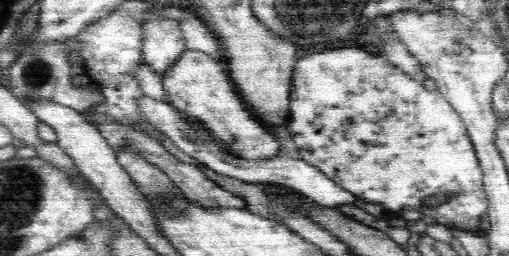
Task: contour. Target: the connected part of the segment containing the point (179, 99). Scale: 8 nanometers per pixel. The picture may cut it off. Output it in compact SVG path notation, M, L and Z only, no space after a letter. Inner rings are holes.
M188 48L180 53L175 62L161 77L167 103L181 116L190 116L190 119L205 123L209 135L219 140L219 145L223 144L223 149L232 156L255 160L279 155L282 150L280 142L243 106L242 99L235 95L235 84L231 83L230 75L220 60L215 60L206 52Z

